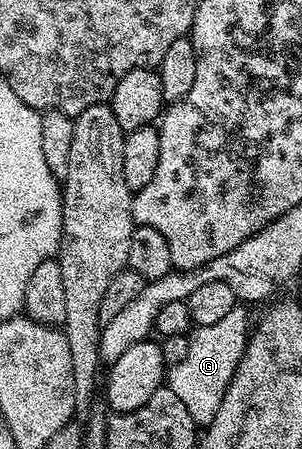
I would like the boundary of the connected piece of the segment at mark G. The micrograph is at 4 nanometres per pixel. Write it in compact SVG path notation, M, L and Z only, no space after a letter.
M234 307L221 321L212 325L194 327L182 360L169 368L168 386L172 393L176 393L176 397L180 397L199 428L209 427L212 417L216 417L216 409L220 409L220 401L224 401L224 393L236 373L236 365L240 365L240 357L252 330L252 319L250 323L244 307Z

